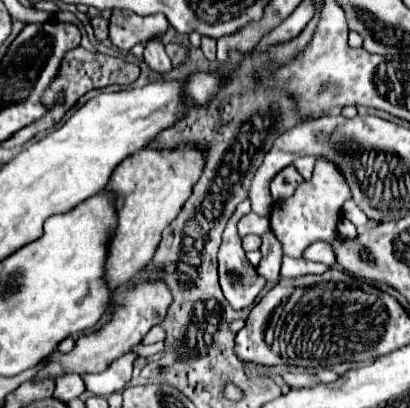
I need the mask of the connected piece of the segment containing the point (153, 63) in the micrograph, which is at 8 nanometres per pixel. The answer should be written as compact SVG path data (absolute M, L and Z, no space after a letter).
M154 37L152 41L146 43L144 47L144 61L150 69L154 69L156 73L168 73L172 69L170 65L170 57L164 51L164 43L162 37Z

